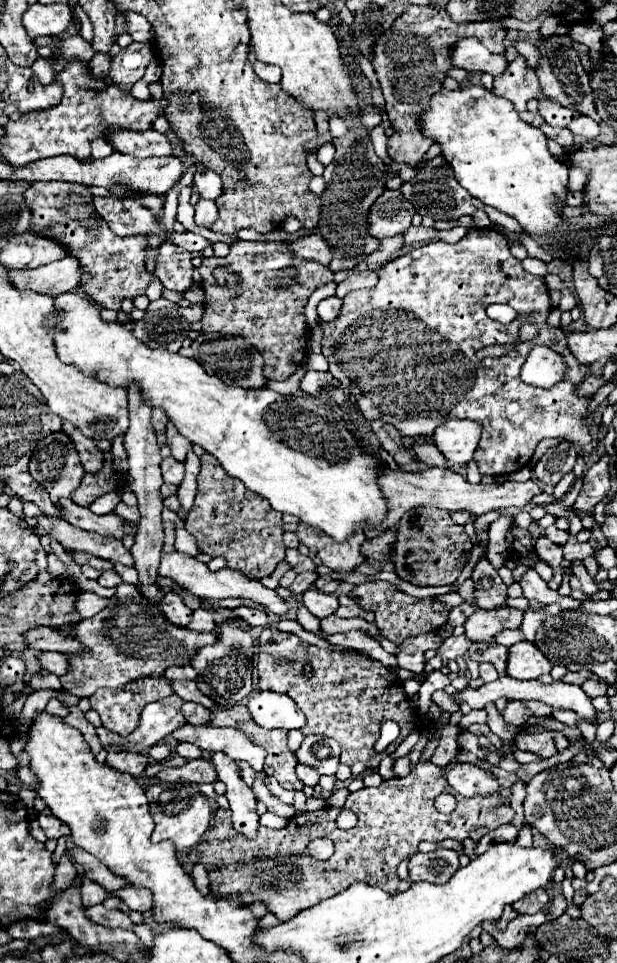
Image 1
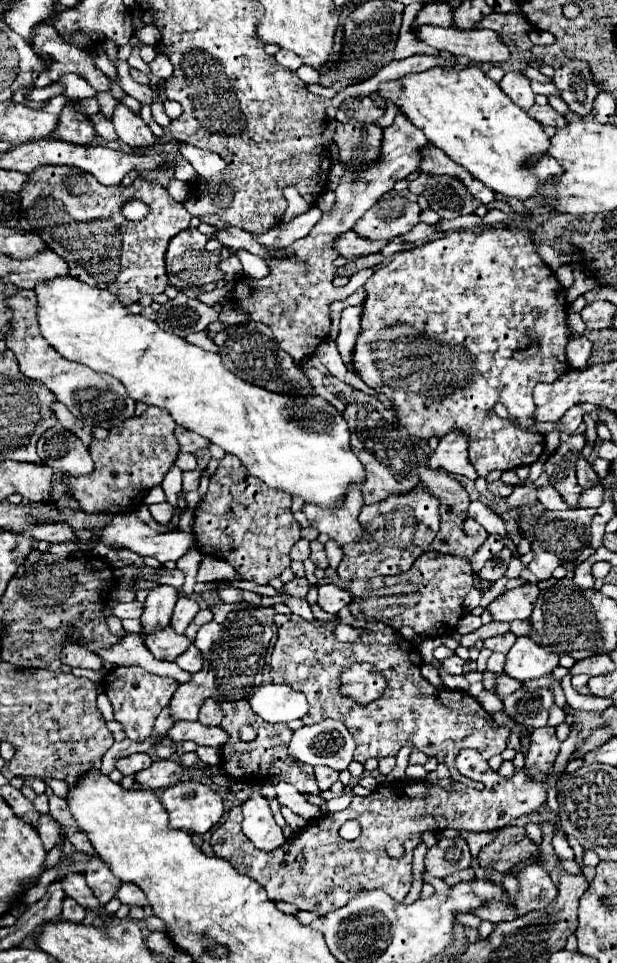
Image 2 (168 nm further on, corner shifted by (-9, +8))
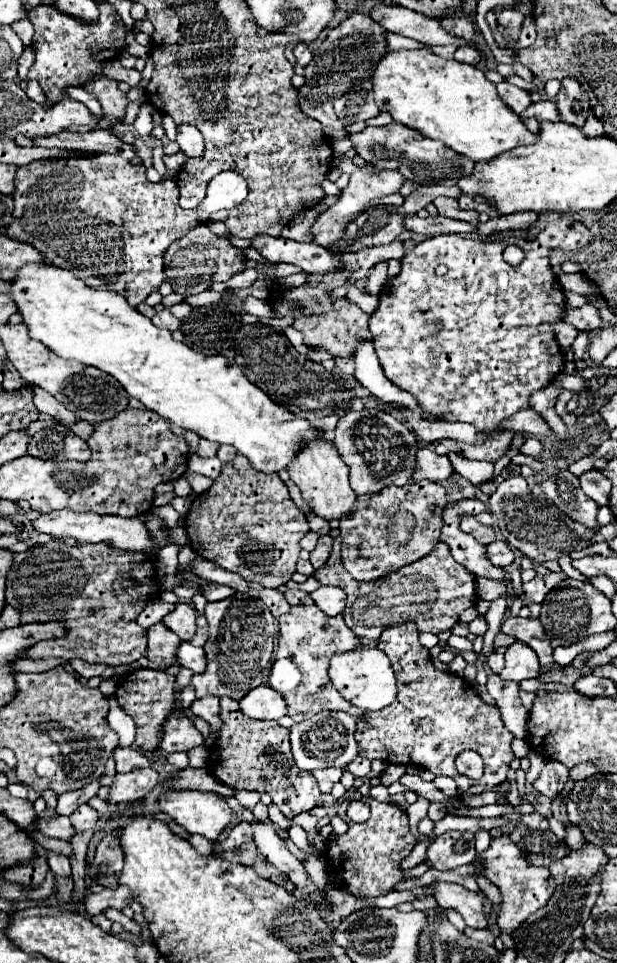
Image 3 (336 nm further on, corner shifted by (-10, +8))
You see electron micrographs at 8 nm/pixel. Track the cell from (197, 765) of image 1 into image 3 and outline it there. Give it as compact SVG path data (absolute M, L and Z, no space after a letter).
M138 769L126 775L116 775L108 791L108 803L126 803L144 799L160 781L160 775L152 769Z

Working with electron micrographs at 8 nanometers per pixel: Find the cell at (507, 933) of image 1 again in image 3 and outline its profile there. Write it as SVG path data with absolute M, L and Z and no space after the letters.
M434 881L432 887L434 887L432 897L436 899L438 907L456 909L464 917L466 925L472 929L488 927L487 921L484 919L484 907L482 907L484 897L480 893L472 893L462 885L442 883L442 881Z

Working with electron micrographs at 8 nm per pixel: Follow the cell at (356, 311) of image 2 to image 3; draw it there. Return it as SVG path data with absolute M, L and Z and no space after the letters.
M360 341L360 347L356 349L354 355L356 357L352 361L354 361L354 375L356 375L356 379L366 389L370 389L380 401L402 403L404 407L408 407L412 411L420 411L418 401L410 393L402 391L400 387L394 387L394 383L390 383L386 379L386 375L382 371L382 365L378 363L376 351L372 347L372 341Z

